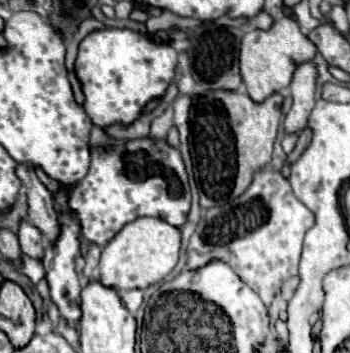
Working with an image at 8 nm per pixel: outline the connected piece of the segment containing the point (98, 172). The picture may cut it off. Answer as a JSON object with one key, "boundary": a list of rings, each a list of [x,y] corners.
{"boundary":[[[143,137],[123,141],[119,145],[89,145],[89,151],[91,167],[87,175],[75,183],[67,199],[83,239],[105,247],[123,225],[143,215],[159,217],[179,229],[185,225],[191,205],[187,171],[179,149],[171,147],[167,139]]]}

